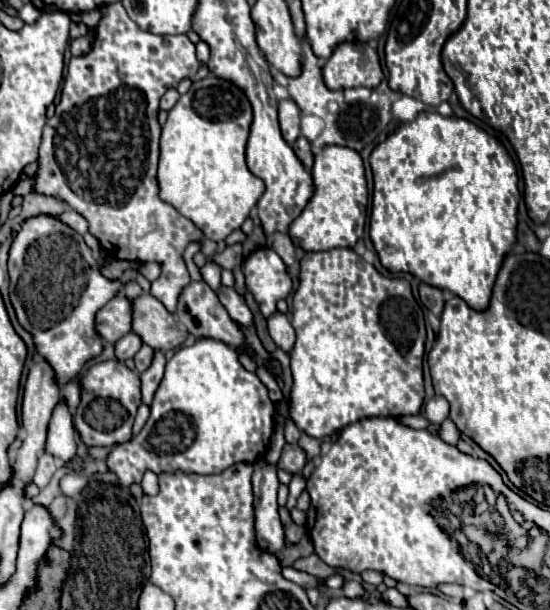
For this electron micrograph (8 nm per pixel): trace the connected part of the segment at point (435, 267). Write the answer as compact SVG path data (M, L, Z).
M424 110L420 112L412 122L400 124L384 142L380 142L372 154L370 154L370 166L374 174L374 194L372 194L372 214L370 214L370 238L374 242L374 248L378 252L378 258L382 266L390 272L408 272L426 282L428 286L440 288L440 290L450 290L454 296L462 298L468 306L474 310L486 310L490 306L490 296L492 296L492 286L496 282L498 270L504 264L504 258L512 252L512 246L516 244L516 224L518 224L518 172L504 150L504 146L488 136L484 130L480 130L476 124L462 120L462 118L444 118L436 110Z

